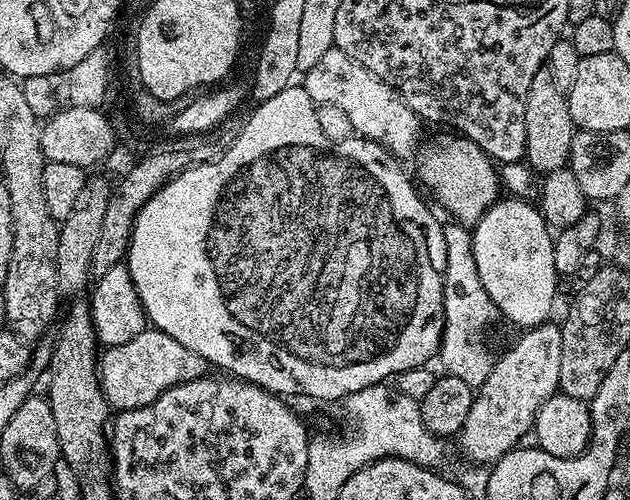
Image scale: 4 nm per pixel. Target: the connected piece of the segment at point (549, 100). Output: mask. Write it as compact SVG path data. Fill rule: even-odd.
M543 68L535 72L535 80L531 80L531 89L527 92L527 112L525 113L527 126L527 144L525 145L524 161L530 170L544 176L564 170L569 164L571 140L575 127L569 111L569 99L566 91L559 88L553 78L553 71Z

